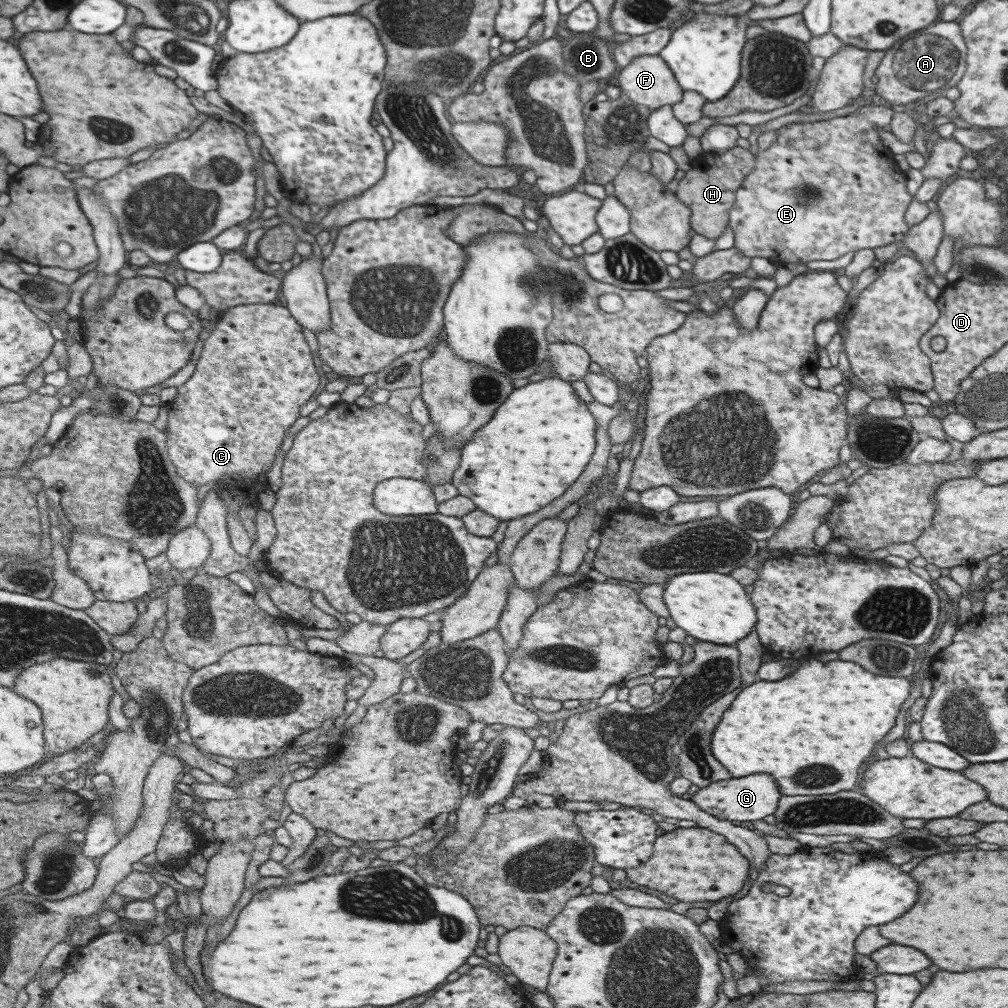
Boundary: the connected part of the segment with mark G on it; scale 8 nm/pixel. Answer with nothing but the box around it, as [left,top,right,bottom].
[690,774,781,822]

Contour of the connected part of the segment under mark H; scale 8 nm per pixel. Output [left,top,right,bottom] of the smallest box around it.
[674,146,755,240]

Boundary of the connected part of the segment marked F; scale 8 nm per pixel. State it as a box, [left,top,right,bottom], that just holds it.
[619,55,682,110]

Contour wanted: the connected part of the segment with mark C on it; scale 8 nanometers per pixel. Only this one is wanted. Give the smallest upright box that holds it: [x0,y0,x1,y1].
[165,303,321,486]

